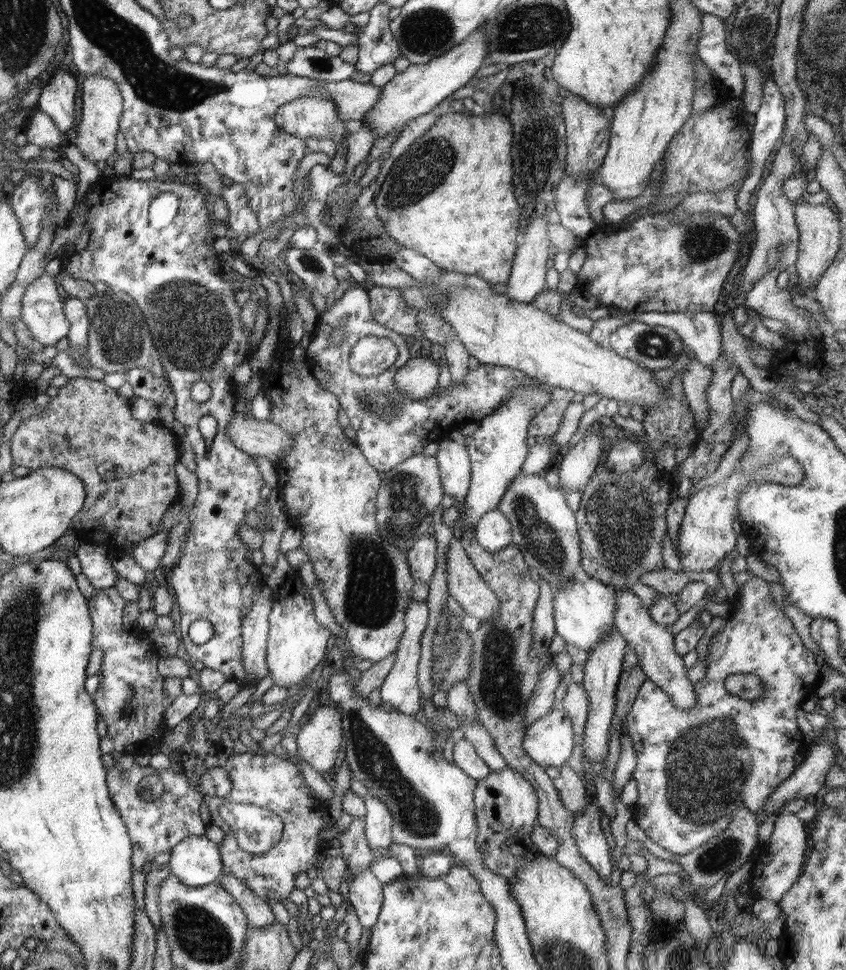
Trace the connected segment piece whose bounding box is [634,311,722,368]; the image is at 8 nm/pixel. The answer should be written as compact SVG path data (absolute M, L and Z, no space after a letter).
M636 311L634 321L674 330L698 362L710 368L722 356L721 322L715 312L690 314Z

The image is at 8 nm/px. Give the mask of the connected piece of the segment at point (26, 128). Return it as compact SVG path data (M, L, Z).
M37 115L28 120L22 127L28 144L36 144L43 148L58 149L65 141L65 134L57 127L54 120L47 116Z

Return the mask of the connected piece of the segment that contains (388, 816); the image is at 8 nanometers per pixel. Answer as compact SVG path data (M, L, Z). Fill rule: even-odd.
M368 793L365 799L365 808L367 811L363 820L365 824L366 842L368 842L371 848L370 850L373 852L372 848L374 847L388 849L388 846L392 844L392 814L388 810L388 806L382 800L378 800L376 796Z

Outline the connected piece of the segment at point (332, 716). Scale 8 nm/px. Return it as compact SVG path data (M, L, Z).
M321 705L306 718L297 734L299 752L322 777L334 768L342 746L342 721L338 706Z

